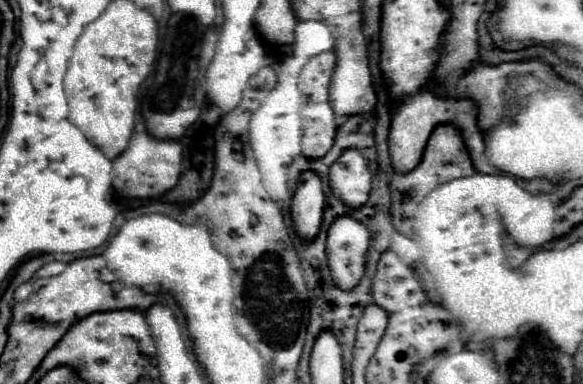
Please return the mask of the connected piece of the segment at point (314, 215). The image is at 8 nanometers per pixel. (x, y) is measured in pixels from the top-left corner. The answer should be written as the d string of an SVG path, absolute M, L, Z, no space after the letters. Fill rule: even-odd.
M306 170L300 174L296 194L292 198L292 220L296 232L310 240L318 234L322 224L322 210L324 210L324 190L322 180L316 172Z

